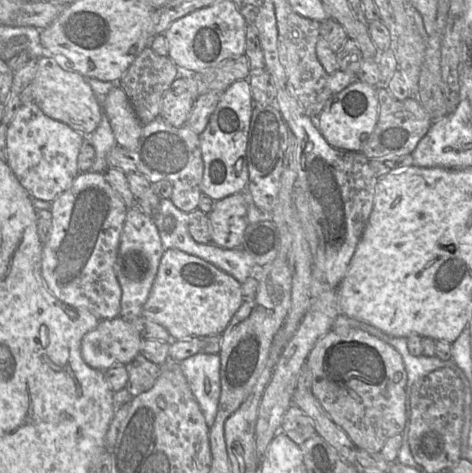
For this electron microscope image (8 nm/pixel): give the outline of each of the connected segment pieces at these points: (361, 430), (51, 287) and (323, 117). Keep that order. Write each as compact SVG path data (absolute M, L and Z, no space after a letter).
M356 328L330 330L316 342L306 359L306 365L312 375L310 391L356 448L380 452L387 439L401 434L406 423L407 373L401 355L391 345Z
M86 171L80 172L71 186L52 202L50 210L51 233L41 248L41 272L46 287L60 301L74 307L85 307L99 319L119 317L122 290L114 264L128 210L124 201L107 182L104 173Z
M359 80L332 94L317 117L317 126L327 143L342 151L361 152L373 133L379 116L377 87Z

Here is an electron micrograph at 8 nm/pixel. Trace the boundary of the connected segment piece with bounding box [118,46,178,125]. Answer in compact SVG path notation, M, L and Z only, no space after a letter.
M147 46L132 62L118 85L124 90L141 123L147 124L160 116L164 93L178 76L178 67L168 56L157 55Z

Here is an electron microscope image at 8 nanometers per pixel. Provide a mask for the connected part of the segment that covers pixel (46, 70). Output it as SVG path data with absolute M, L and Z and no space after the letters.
M46 54L37 61L37 71L31 82L35 104L49 117L61 121L84 137L90 136L101 121L101 108L84 77L71 69L63 57Z

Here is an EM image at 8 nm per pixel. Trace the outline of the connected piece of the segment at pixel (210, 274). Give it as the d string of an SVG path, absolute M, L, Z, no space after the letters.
M167 249L142 315L165 327L174 339L222 335L244 301L241 285L231 275L197 256Z

